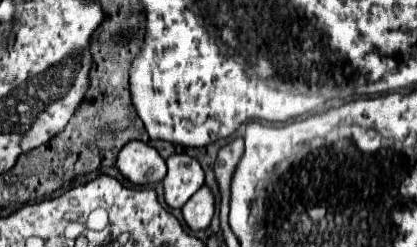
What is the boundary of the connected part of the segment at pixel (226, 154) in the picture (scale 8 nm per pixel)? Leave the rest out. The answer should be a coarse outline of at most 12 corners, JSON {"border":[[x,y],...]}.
{"border":[[242,137],[218,151],[214,175],[220,187],[222,229],[228,227],[232,173],[242,157]]}

